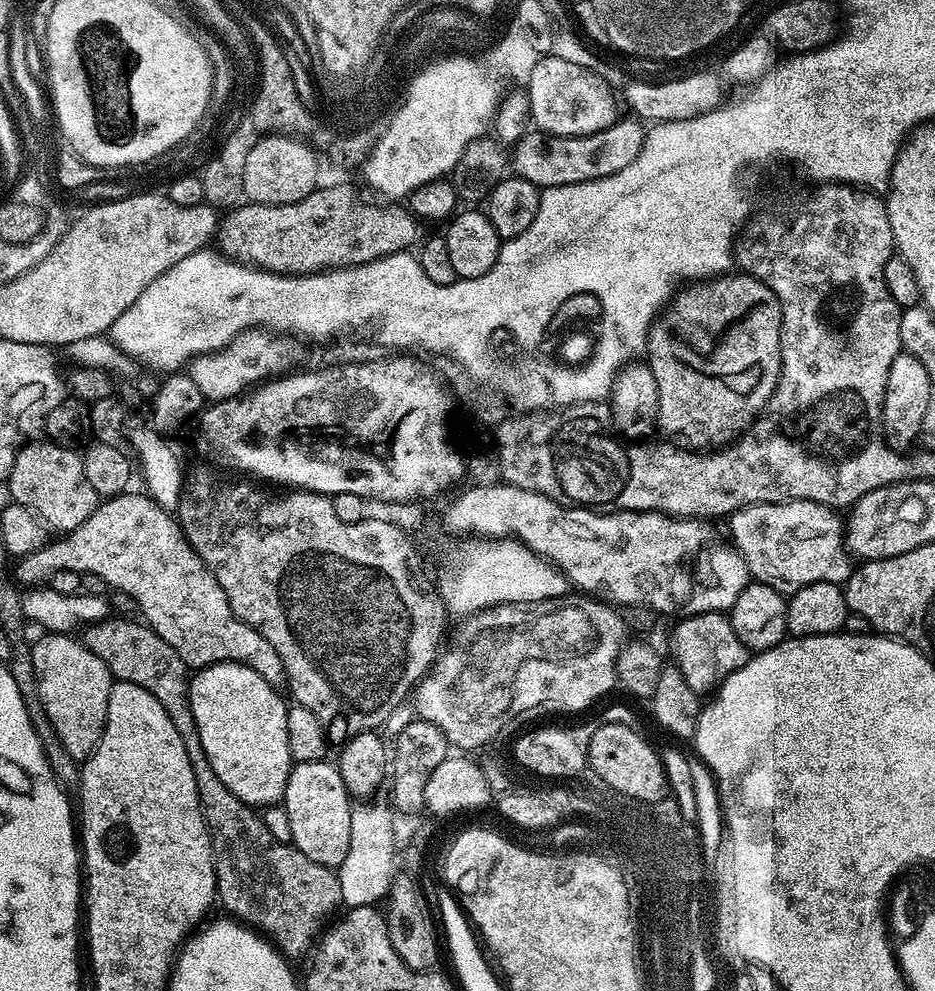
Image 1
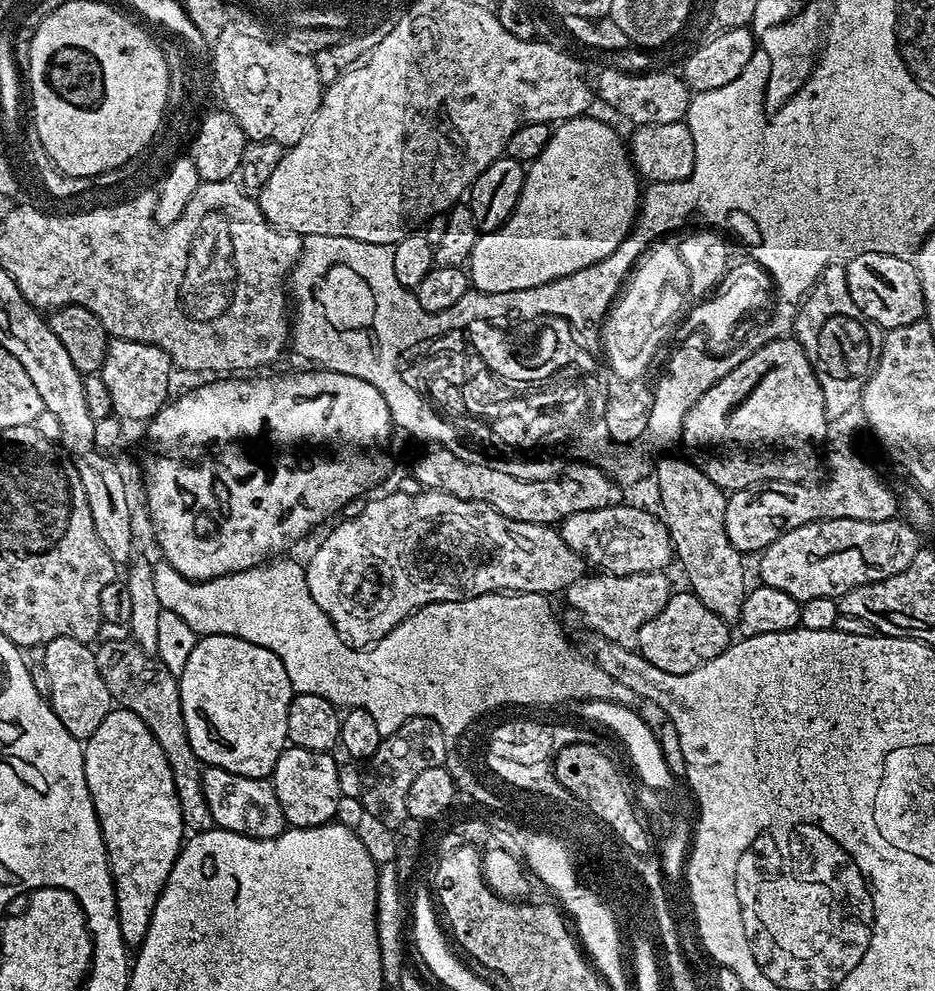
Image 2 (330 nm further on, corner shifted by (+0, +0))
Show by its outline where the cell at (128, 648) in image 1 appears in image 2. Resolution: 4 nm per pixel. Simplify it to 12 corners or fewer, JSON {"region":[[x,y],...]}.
{"region":[[128,638],[95,654],[119,707],[166,754],[185,829],[214,825],[179,679]]}

